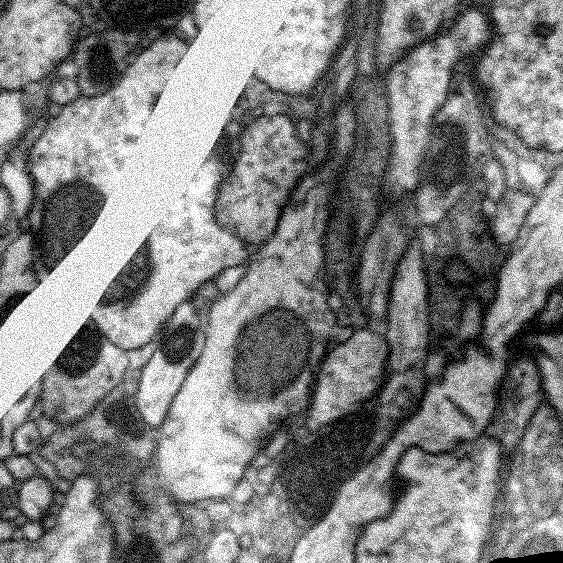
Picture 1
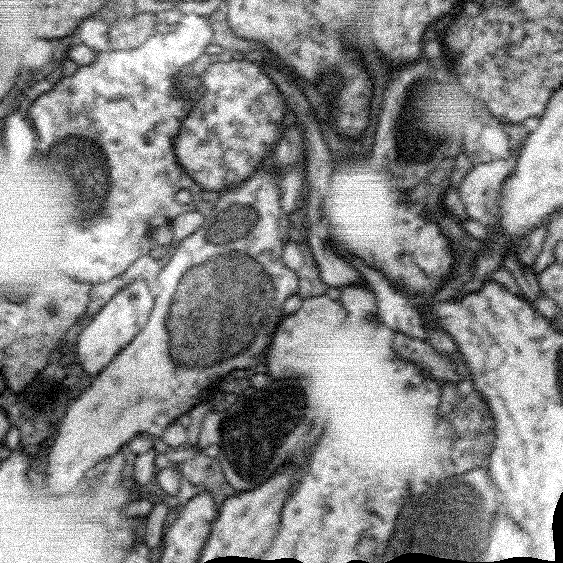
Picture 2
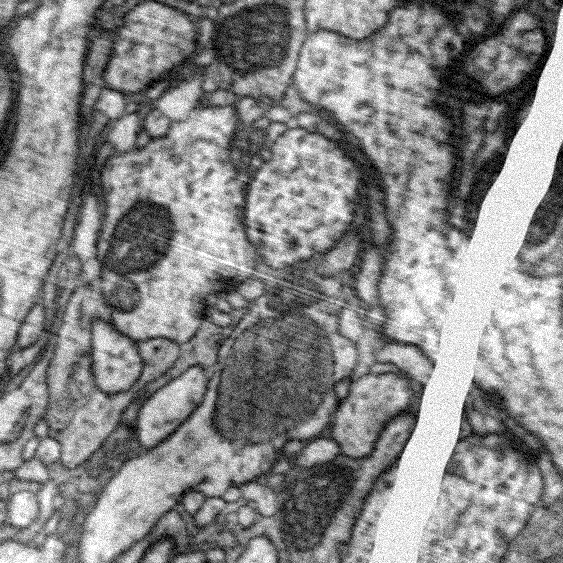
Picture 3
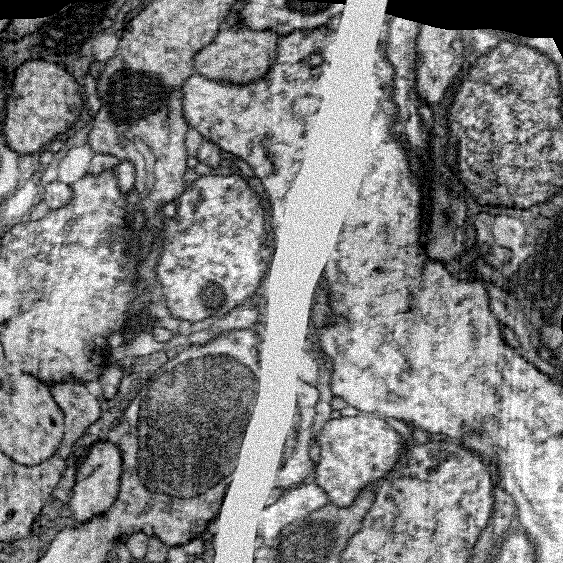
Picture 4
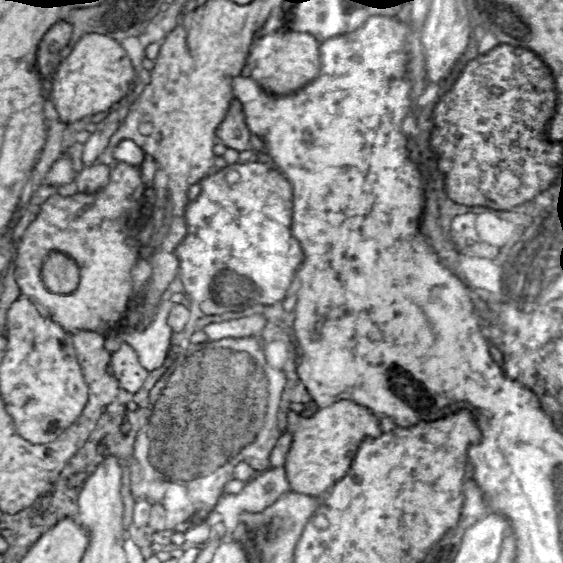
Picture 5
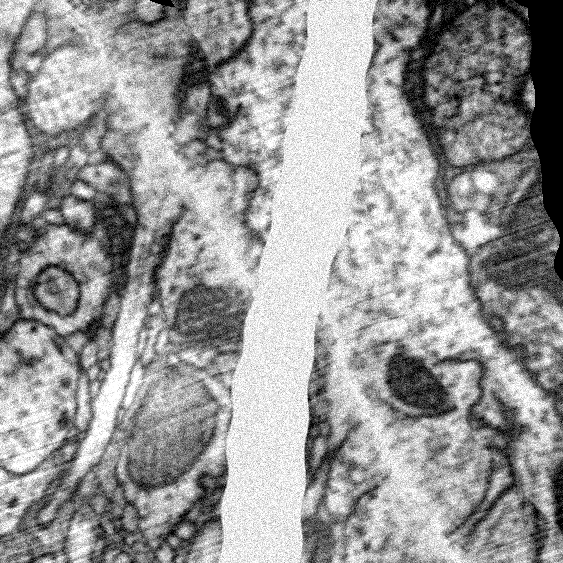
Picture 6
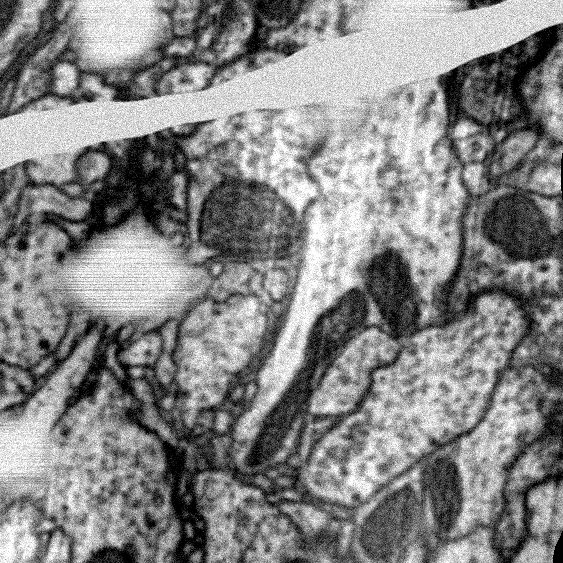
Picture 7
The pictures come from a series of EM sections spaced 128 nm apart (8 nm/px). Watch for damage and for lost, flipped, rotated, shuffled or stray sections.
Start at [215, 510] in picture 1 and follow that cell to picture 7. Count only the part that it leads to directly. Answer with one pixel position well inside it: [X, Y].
[146, 352]

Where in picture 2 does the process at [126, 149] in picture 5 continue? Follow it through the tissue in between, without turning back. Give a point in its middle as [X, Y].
[164, 18]

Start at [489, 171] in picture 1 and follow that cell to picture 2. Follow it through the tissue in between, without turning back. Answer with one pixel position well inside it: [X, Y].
[463, 166]

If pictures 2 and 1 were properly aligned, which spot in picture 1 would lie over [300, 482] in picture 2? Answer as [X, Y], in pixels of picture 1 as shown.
[365, 520]

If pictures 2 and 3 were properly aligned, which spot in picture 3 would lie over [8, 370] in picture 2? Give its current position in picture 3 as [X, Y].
[66, 425]

